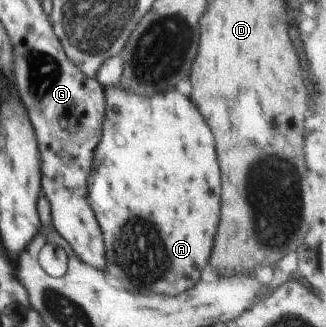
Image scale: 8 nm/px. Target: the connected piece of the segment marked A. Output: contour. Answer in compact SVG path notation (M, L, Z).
M121 86L117 87L109 87L105 90L106 113L101 140L94 150L93 172L89 173L89 178L87 179L87 198L102 230L106 250L106 268L104 272L109 272L115 278L119 278L125 289L132 293L155 293L174 297L189 290L189 288L192 289L194 287L193 284L196 285L201 279L206 277L207 272L203 268L207 268L207 271L209 269L207 264L209 264L213 238L215 238L215 232L217 232L217 226L219 226L219 214L221 214L221 174L219 174L213 134L211 134L209 126L203 122L203 118L197 112L197 108L189 102L189 98L185 98L177 90L169 90L169 92L164 92L160 95L144 97L137 94L129 94Z

